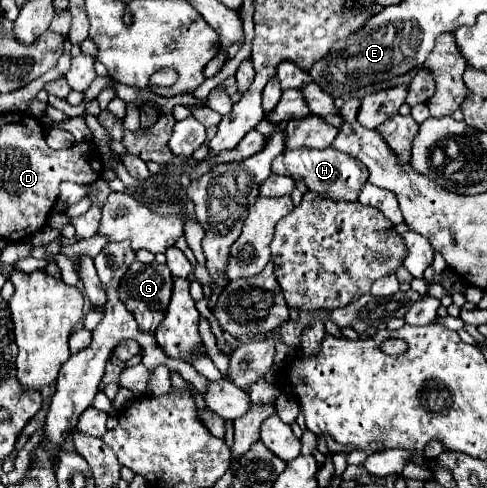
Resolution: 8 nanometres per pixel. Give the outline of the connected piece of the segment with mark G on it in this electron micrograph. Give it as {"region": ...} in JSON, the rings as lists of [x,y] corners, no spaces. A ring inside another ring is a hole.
{"region":[[[133,262],[127,270],[127,274],[123,276],[123,282],[119,284],[119,300],[135,316],[139,330],[153,334],[157,330],[159,322],[163,320],[165,312],[167,312],[167,306],[169,306],[169,300],[171,300],[171,288],[173,288],[171,270],[167,268],[167,264]]]}

